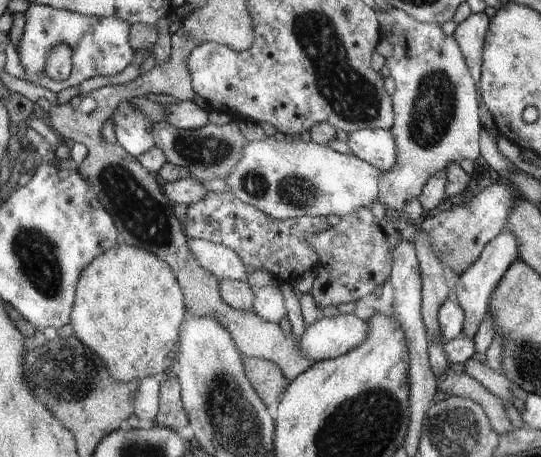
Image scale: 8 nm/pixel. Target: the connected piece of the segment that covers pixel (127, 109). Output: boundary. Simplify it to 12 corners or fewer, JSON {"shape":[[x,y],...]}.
{"shape":[[134,103],[114,117],[117,142],[132,156],[155,146],[149,122]]}

